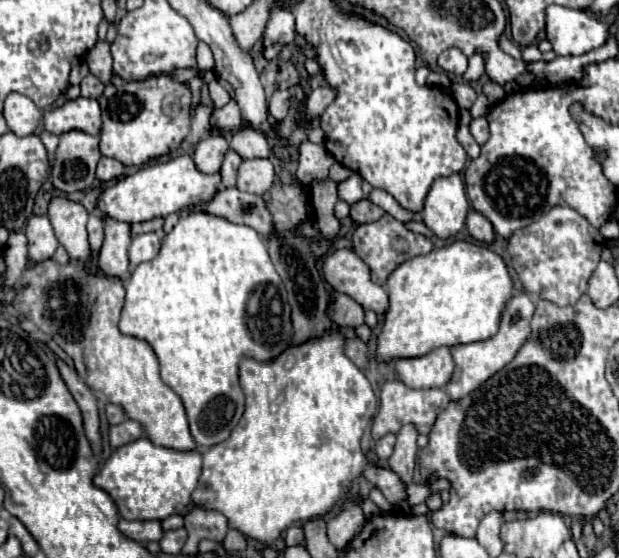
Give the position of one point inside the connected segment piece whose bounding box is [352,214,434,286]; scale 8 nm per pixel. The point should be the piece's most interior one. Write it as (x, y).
(385, 244)

